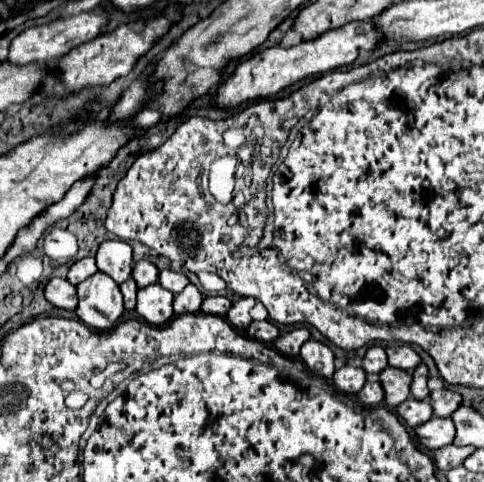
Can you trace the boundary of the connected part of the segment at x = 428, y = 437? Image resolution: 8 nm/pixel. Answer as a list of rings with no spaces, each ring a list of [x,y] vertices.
[[[433,417],[431,421],[419,425],[415,429],[419,441],[427,447],[427,449],[441,449],[441,447],[447,447],[455,441],[455,425],[451,419],[439,419],[439,417]]]

